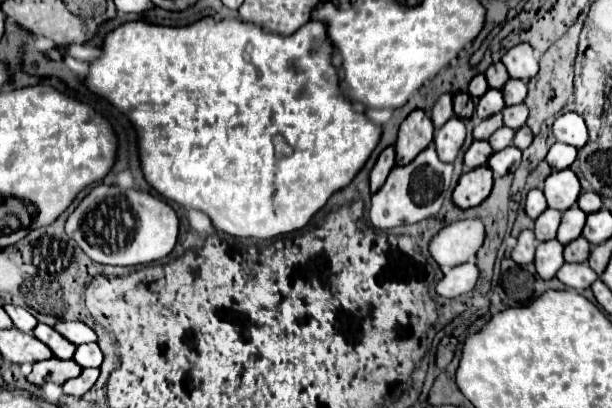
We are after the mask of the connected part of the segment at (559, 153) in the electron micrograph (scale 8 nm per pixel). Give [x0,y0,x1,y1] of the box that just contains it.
[545,142,575,170]

